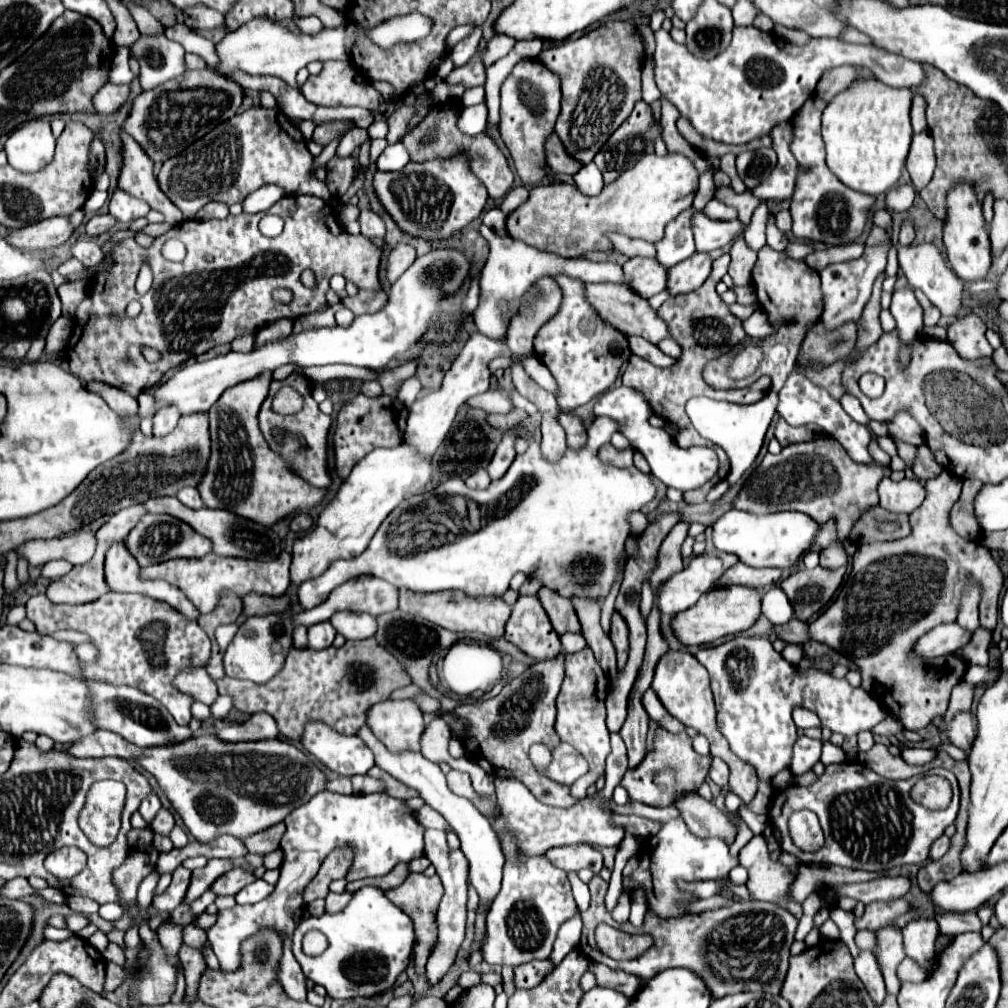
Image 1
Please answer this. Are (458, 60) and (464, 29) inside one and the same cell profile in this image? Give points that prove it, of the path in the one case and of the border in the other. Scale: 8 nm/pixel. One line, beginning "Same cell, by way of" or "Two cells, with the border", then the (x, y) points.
Two cells, with the border (449, 48), (455, 47), (458, 41), (465, 39), (470, 33), (473, 33), (473, 30), (477, 26)

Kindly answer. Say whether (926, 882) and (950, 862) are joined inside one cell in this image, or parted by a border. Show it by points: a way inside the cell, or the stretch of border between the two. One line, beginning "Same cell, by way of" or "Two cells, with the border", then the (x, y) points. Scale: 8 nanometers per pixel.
Same cell, by way of (935, 868)

